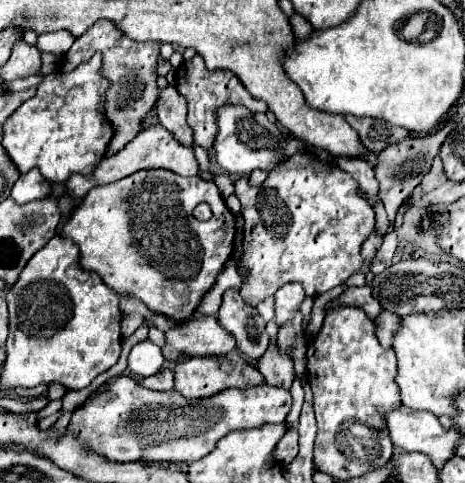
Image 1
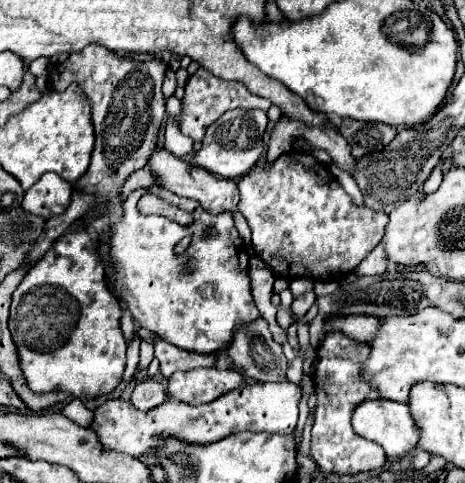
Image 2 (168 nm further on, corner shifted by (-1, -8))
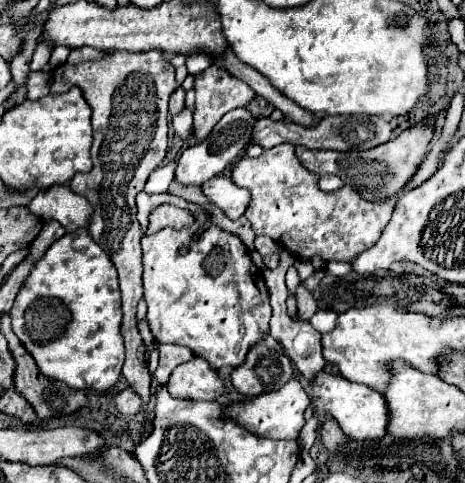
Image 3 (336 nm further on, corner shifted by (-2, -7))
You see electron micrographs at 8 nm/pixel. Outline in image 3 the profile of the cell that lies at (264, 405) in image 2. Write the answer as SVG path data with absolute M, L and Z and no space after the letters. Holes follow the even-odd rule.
M290 379L282 389L264 393L260 397L246 399L242 405L230 403L226 409L226 415L230 419L236 419L242 427L252 431L258 437L268 437L268 439L298 439L300 429L304 427L304 411L310 405L310 397L302 389L302 385L296 379Z

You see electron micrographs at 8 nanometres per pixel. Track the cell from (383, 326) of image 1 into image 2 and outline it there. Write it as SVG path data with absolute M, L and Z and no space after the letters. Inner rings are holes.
M345 316L345 318L335 318L331 322L325 322L325 328L327 332L341 330L359 342L371 342L377 336L377 330L381 328L381 320L373 316Z

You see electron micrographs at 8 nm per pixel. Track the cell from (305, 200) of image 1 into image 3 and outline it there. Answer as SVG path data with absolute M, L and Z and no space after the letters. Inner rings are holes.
M290 143L266 149L256 159L242 157L230 171L230 179L252 193L252 203L244 215L252 223L254 233L272 237L296 257L312 259L314 255L320 255L326 261L352 261L376 243L396 205L396 199L370 203L348 185L332 193L320 191L318 175L298 163Z

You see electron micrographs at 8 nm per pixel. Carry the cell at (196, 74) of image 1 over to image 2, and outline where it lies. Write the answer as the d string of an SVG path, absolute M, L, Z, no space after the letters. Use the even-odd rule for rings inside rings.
M199 68L185 86L185 96L183 96L183 106L181 106L181 120L179 120L179 128L185 136L189 136L193 142L201 142L203 134L207 130L207 126L211 122L215 122L225 110L233 110L233 108L245 108L245 110L253 110L259 108L263 112L267 112L271 106L269 100L259 98L255 94L251 94L245 84L241 82L227 82L221 78L215 78L211 72L207 72L205 68Z

